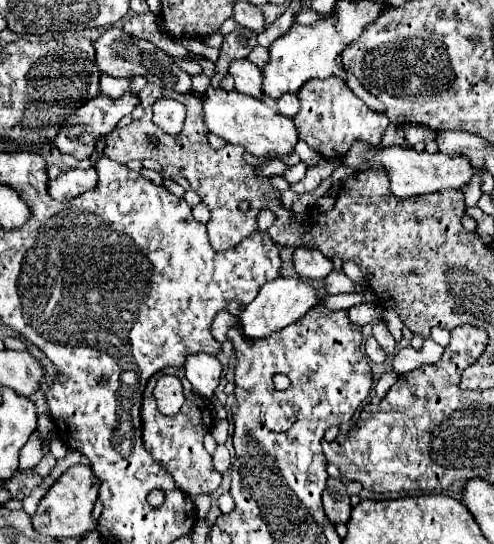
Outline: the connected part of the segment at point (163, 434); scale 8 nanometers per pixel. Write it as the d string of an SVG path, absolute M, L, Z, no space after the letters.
M166 368L166 374L174 374L182 380L184 384L184 404L182 410L176 416L164 416L158 412L152 390L158 382L158 378L162 376L162 372L154 374L144 390L142 396L142 440L144 440L144 448L156 458L156 462L164 464L164 468L172 474L176 486L186 492L188 496L196 496L196 494L210 494L220 486L222 476L214 470L212 466L212 456L204 450L202 440L204 436L210 432L212 428L212 408L210 402L204 400L202 396L198 396L196 392L192 392L190 382L184 376L184 368Z

